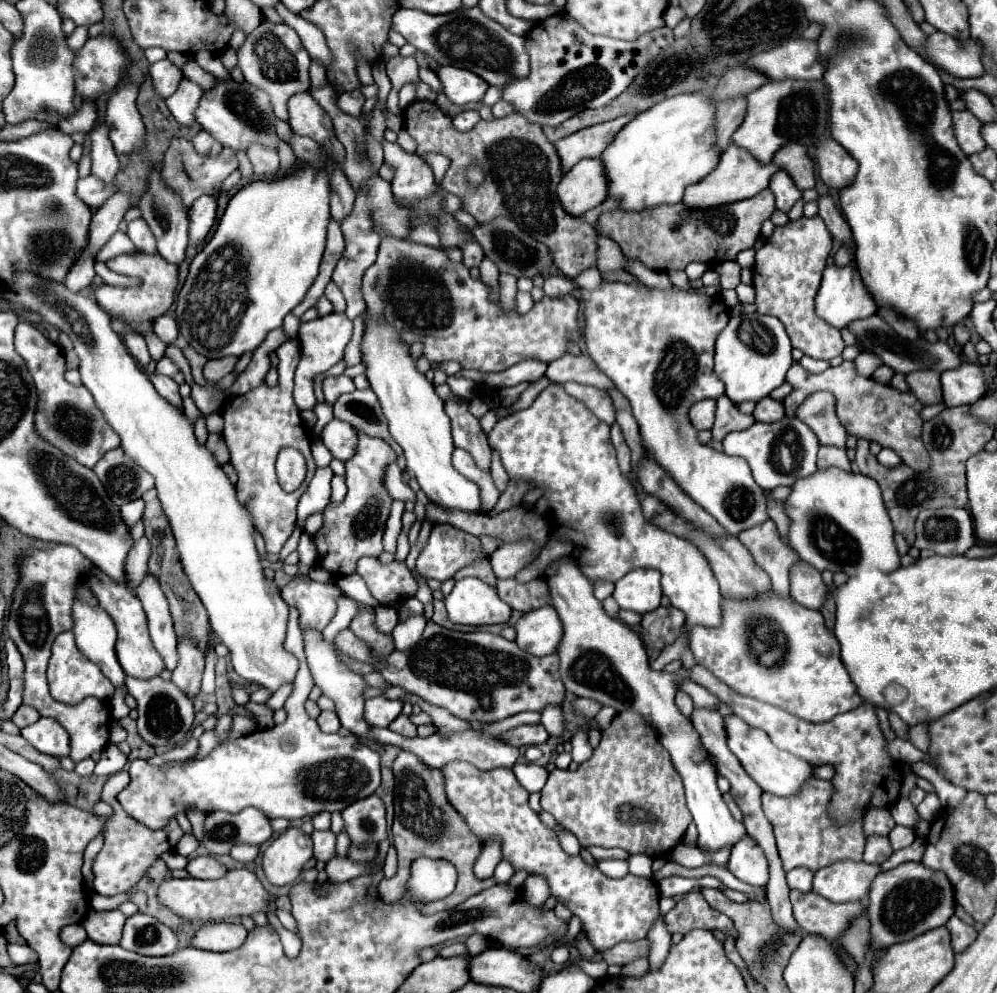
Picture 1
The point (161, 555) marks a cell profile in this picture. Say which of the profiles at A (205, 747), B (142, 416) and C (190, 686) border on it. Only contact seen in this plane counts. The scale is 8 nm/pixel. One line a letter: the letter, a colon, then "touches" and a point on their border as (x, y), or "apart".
A: apart
B: touches (180, 559)
C: touches (193, 641)

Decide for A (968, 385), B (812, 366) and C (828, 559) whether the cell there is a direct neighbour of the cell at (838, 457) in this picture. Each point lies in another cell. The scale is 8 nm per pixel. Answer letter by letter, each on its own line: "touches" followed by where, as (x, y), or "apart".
A: apart
B: apart
C: touches (835, 466)

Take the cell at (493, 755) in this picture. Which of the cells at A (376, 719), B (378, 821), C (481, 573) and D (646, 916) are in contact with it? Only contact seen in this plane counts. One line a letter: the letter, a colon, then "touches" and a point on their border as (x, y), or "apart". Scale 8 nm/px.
A: touches (379, 727)
B: apart
C: apart
D: touches (476, 766)

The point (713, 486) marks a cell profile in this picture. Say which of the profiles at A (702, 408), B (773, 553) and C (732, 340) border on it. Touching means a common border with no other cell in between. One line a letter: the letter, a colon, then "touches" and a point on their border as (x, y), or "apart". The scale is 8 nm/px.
A: touches (690, 408)
B: touches (752, 526)
C: touches (713, 357)

